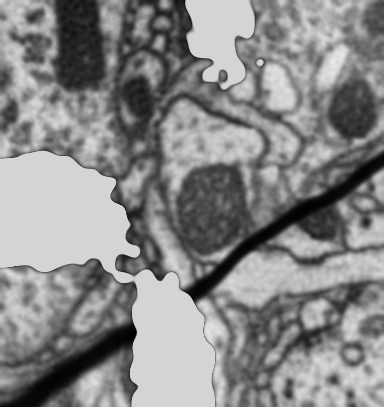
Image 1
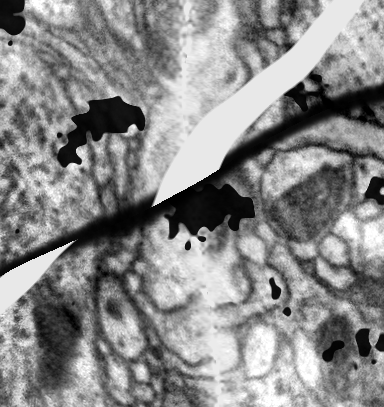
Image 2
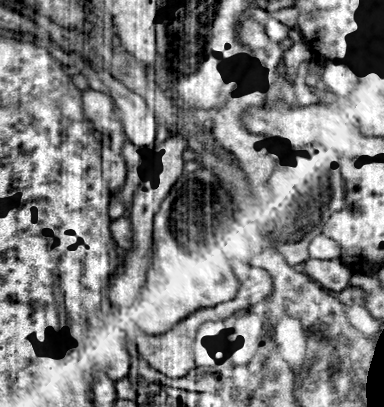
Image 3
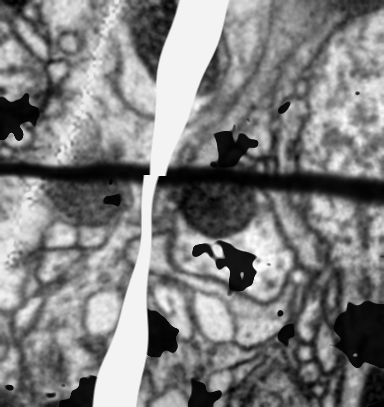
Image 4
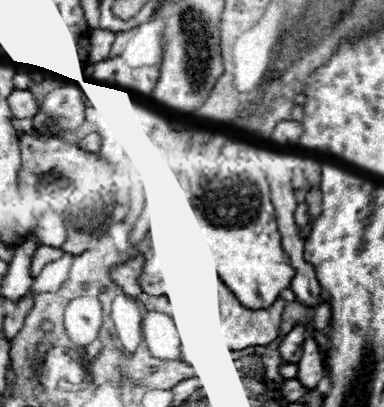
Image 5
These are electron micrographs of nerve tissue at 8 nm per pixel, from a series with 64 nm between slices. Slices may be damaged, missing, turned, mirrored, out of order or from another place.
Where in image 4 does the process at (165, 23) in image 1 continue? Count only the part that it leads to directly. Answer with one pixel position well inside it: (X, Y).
(310, 372)

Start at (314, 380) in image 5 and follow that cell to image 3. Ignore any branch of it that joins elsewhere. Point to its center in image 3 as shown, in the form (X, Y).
(103, 395)

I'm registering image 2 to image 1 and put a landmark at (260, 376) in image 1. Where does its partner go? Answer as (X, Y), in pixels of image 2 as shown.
(279, 39)

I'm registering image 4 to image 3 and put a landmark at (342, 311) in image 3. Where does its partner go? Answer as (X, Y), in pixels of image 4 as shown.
(44, 304)

